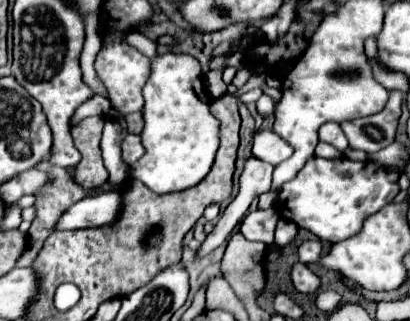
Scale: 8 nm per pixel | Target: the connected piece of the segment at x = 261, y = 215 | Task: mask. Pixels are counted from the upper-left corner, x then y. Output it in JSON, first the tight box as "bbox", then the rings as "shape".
{"bbox":[240,209,280,245],"shape":[[[258,209],[248,213],[240,223],[240,233],[248,241],[262,241],[266,245],[274,243],[274,229],[280,215],[274,209]]]}

